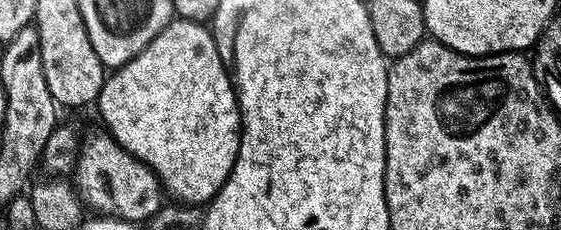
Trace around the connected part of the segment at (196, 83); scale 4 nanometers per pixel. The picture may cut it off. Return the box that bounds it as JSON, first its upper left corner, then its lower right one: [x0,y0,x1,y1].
[96,18,242,205]

